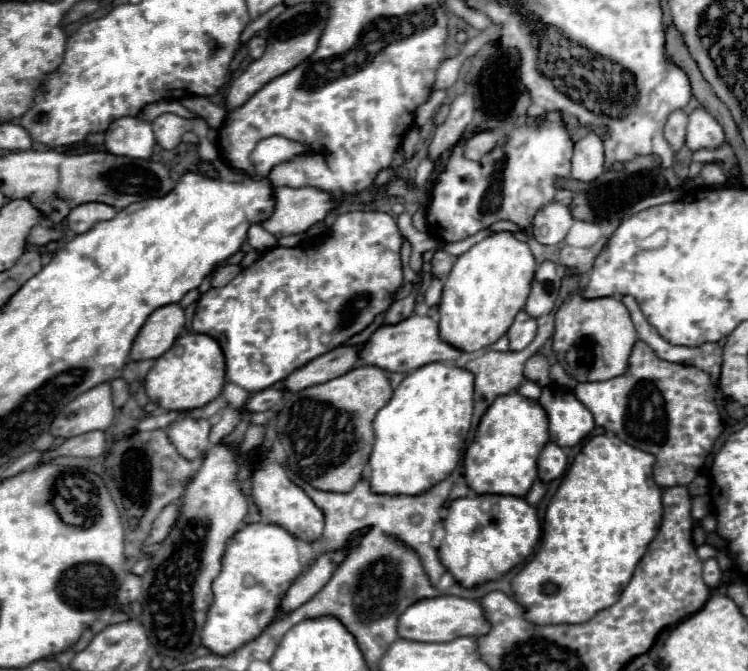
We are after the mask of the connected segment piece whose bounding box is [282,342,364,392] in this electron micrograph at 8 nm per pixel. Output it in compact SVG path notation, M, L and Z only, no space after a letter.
M348 344L348 346L338 346L324 356L318 356L314 362L308 362L302 370L296 370L282 386L286 386L288 392L298 392L314 384L324 384L332 378L338 378L346 372L350 372L358 360L360 360L360 350L364 348L362 344Z

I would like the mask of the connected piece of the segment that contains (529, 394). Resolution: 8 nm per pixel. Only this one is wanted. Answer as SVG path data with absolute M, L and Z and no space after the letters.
M526 380L520 388L518 388L518 392L522 394L522 396L526 396L526 398L532 398L532 400L538 400L540 398L540 392L542 392L542 388L536 384L536 382L530 382L530 380Z

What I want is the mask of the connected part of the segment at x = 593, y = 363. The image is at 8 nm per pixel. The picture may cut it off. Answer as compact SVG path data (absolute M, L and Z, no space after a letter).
M578 292L556 312L552 350L556 360L576 382L596 382L622 376L628 370L632 346L638 340L626 306L618 298L596 298L582 302Z

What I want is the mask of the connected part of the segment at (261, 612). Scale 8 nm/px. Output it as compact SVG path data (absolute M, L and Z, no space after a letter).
M268 522L242 526L228 540L222 570L212 584L214 602L200 634L202 644L214 654L230 654L230 650L238 650L238 646L254 640L274 622L282 594L286 594L290 582L294 582L302 570L296 538L290 532Z

